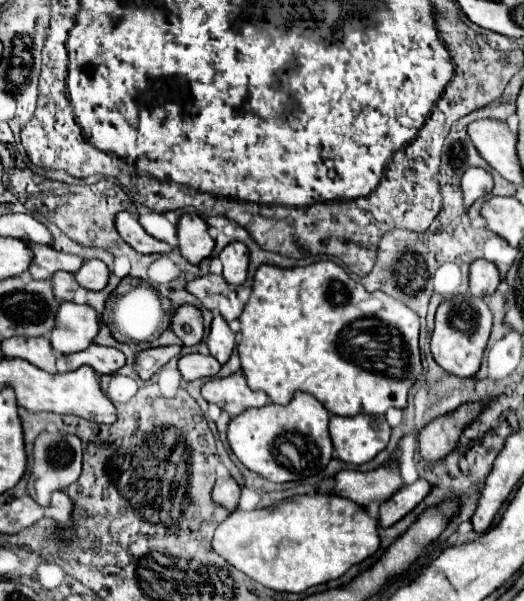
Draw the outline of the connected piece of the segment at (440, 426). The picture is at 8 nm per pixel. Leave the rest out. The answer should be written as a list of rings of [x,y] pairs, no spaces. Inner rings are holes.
[[[466,404],[456,412],[436,418],[420,432],[420,454],[424,460],[440,460],[444,452],[450,452],[456,446],[456,436],[460,436],[460,428],[480,412],[482,404]]]

